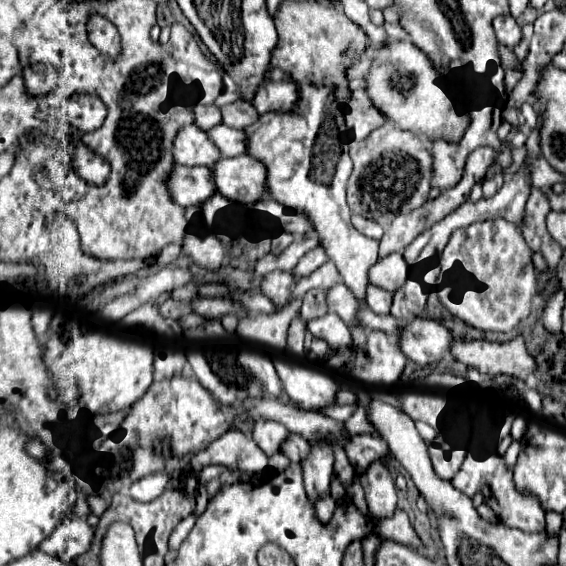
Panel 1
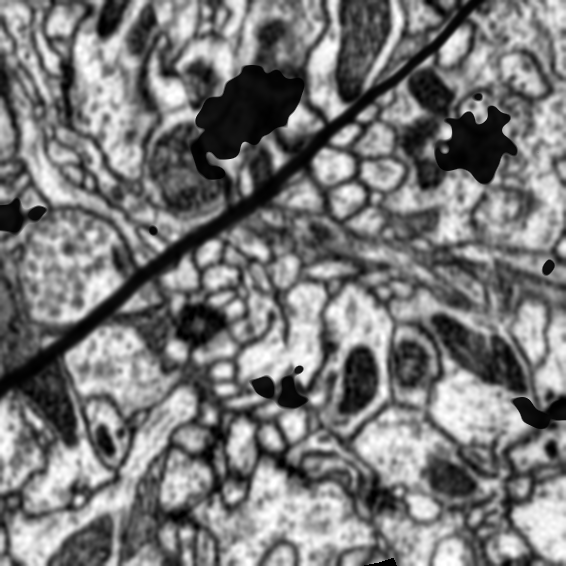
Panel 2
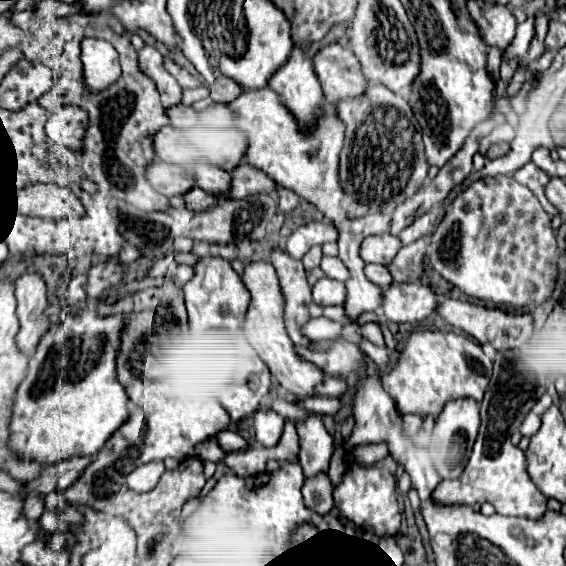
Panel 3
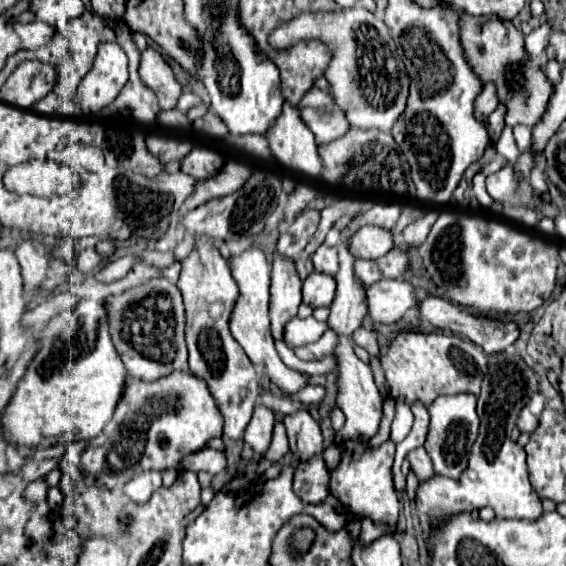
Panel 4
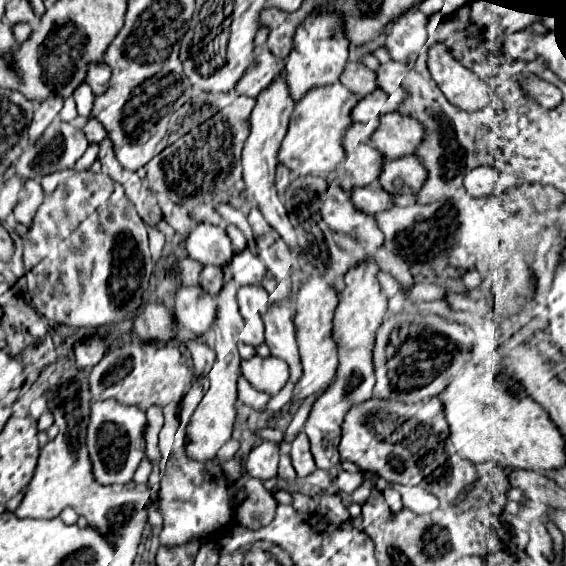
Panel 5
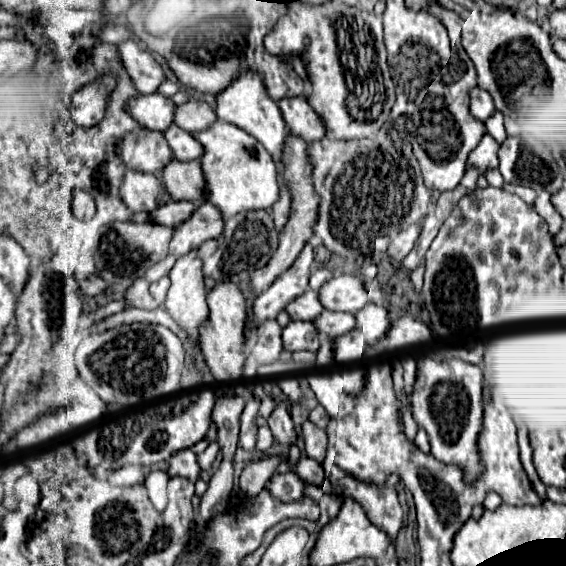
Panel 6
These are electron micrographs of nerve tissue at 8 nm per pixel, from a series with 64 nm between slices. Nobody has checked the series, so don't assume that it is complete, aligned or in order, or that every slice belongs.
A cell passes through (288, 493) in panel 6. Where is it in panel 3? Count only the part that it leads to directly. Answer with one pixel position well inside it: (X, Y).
(318, 495)

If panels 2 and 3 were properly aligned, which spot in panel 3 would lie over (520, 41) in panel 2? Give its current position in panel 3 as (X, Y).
(28, 53)

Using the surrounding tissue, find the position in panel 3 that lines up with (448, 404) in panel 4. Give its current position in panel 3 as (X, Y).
(454, 404)

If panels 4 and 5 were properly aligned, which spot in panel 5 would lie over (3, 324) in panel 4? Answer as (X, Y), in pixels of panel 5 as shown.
(560, 350)

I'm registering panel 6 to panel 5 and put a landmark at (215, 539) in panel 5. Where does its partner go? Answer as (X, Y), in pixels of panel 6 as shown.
(343, 490)

